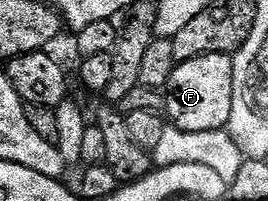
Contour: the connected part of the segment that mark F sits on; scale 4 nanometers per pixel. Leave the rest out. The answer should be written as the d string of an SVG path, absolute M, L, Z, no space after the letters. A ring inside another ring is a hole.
M212 53L204 57L196 57L192 61L178 63L172 77L166 82L164 94L166 98L165 118L185 133L209 133L212 130L221 131L229 128L230 118L234 116L236 98L236 64L231 56L220 53Z

